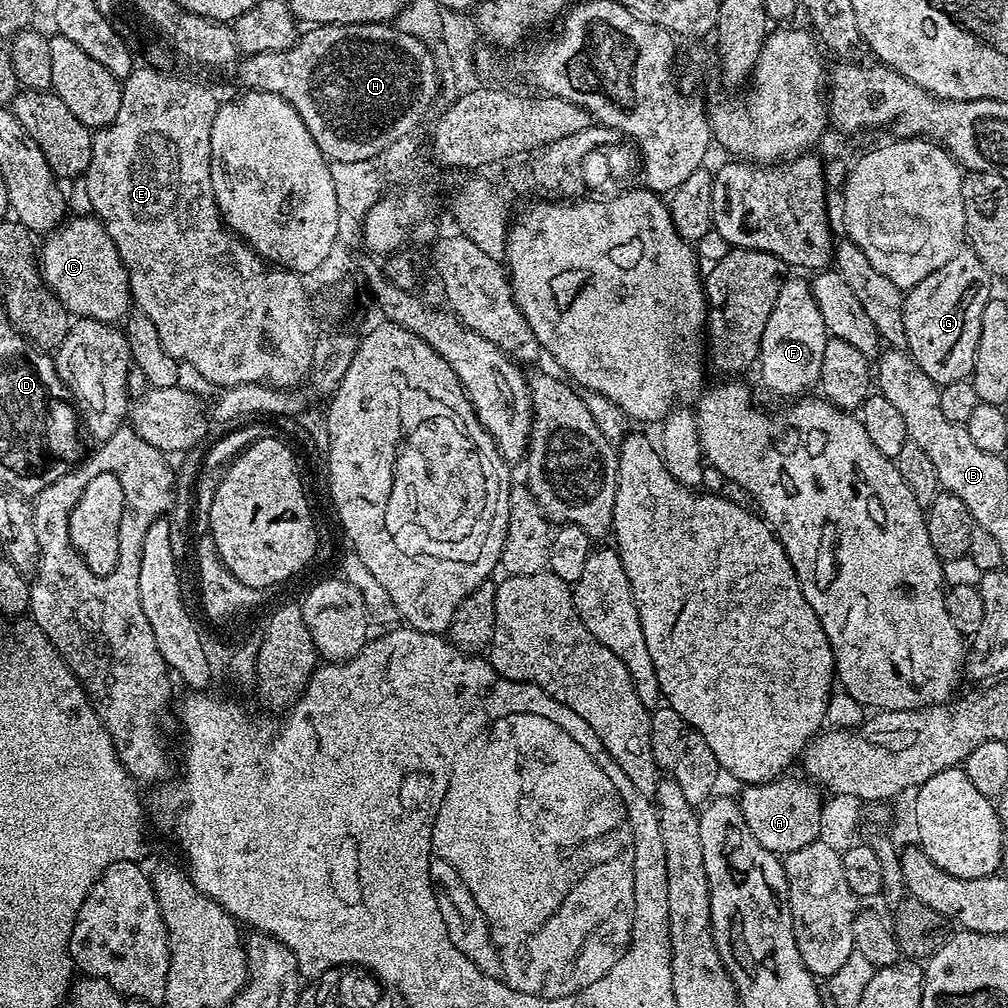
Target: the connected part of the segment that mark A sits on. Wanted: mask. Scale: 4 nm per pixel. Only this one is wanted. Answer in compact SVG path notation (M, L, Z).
M777 778L769 784L749 784L738 796L742 818L750 826L750 834L766 850L777 854L787 854L821 839L822 792L815 783L807 779L788 780Z

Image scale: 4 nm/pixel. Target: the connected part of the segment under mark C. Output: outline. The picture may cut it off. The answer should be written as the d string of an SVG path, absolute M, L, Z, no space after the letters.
M73 215L71 218L65 219L63 224L53 228L43 237L43 240L44 245L41 243L38 248L40 274L44 277L45 284L51 288L53 294L62 302L62 306L67 308L73 317L101 320L103 324L111 325L115 325L127 317L134 304L132 291L128 285L128 271L124 268L122 258L110 238L110 234L95 215Z

